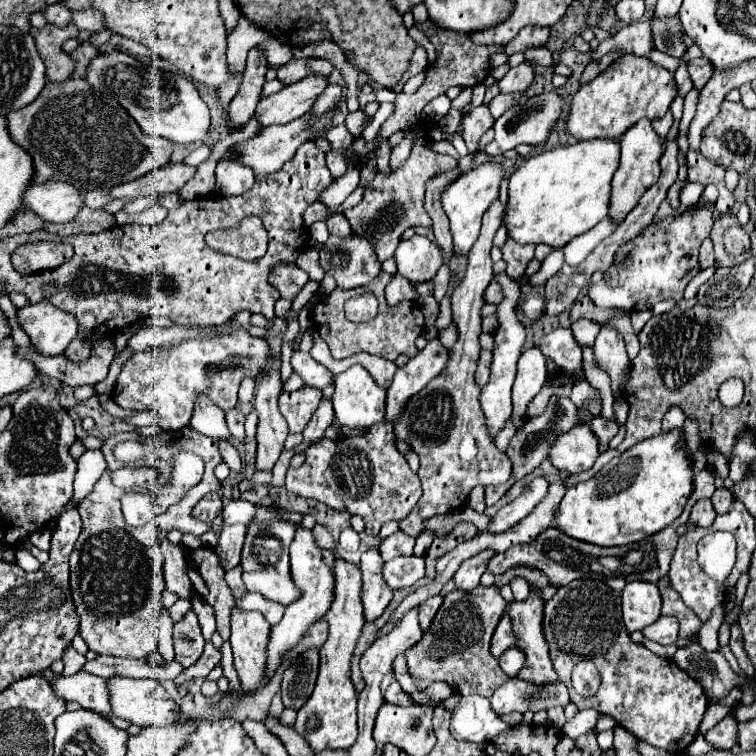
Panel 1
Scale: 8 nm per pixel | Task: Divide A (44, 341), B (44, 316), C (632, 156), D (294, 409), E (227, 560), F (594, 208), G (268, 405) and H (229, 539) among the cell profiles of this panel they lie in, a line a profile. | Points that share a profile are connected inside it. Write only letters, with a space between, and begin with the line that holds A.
A B
C
D
E H
F
G

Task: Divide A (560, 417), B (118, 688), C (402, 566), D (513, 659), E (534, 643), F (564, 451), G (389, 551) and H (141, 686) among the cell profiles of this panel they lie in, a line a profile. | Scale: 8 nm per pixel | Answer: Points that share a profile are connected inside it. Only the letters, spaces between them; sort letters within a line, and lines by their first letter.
A
B H
C
D
E
F
G

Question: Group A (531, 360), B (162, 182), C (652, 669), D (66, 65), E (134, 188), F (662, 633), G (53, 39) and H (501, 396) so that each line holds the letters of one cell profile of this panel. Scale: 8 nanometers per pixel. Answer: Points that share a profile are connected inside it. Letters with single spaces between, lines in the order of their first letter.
A
B E
C
D G
F
H

